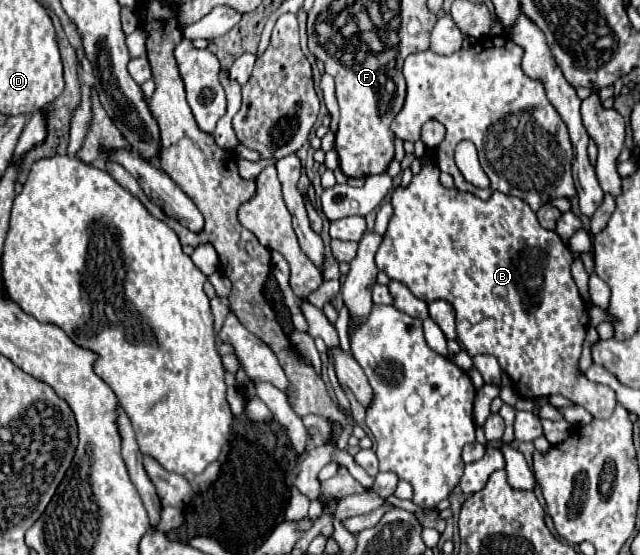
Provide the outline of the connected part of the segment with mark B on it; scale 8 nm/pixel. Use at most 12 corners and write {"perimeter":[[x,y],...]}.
{"perimeter":[[393,191],[377,269],[449,301],[521,397],[607,419],[577,373],[571,251],[525,201]]}

